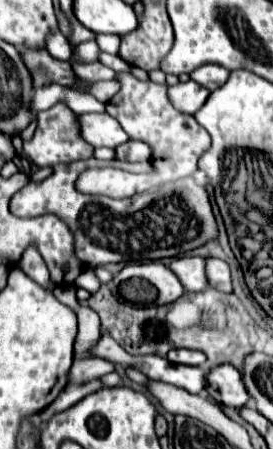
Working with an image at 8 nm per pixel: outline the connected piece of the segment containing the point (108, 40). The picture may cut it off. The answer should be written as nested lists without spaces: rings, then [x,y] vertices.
[[[97,33],[95,35],[95,43],[99,45],[101,51],[117,55],[119,53],[119,37],[117,35],[109,35],[109,33]]]

